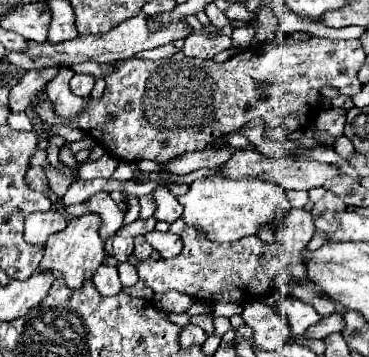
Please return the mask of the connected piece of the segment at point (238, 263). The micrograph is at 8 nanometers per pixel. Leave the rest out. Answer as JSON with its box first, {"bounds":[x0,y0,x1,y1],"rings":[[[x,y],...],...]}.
{"bounds":[128,218,280,304],"rings":[[[182,218],[170,226],[170,232],[182,236],[184,248],[180,256],[170,260],[138,260],[134,254],[128,256],[128,262],[138,270],[140,280],[154,292],[168,292],[178,290],[188,294],[194,300],[206,302],[238,302],[238,304],[252,304],[262,302],[274,290],[274,280],[280,274],[280,266],[276,266],[276,256],[280,254],[280,244],[264,244],[258,236],[242,238],[234,244],[220,244],[212,242],[202,234],[198,228],[188,226]]]}

